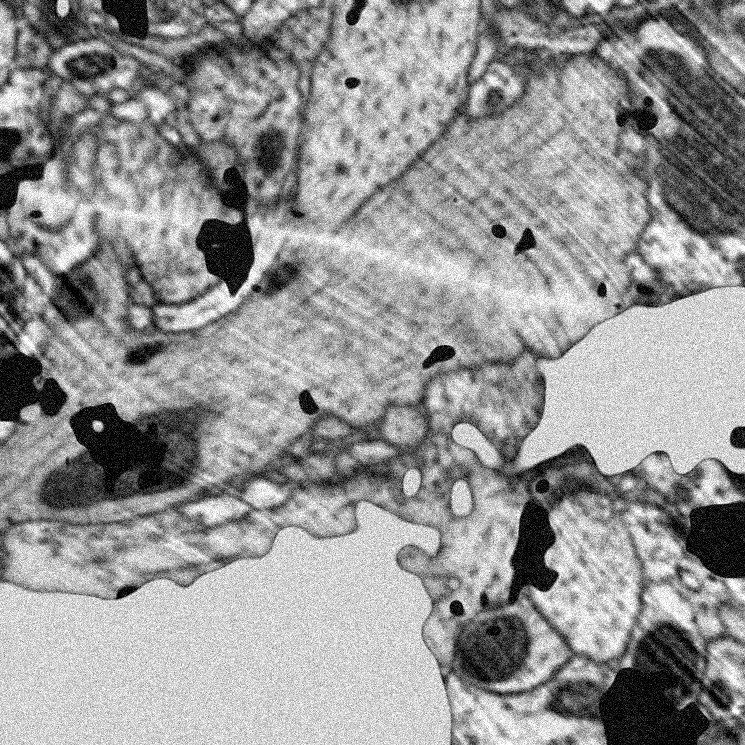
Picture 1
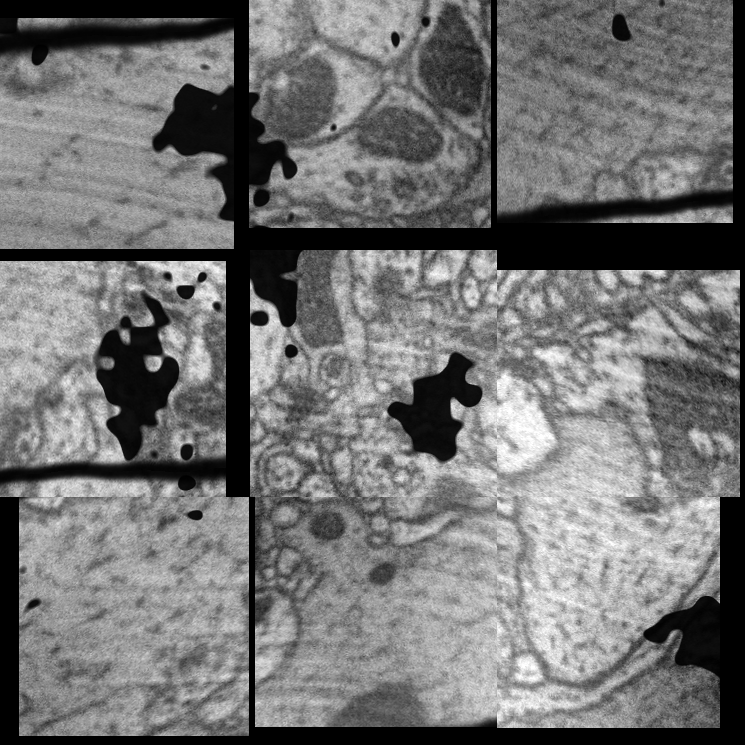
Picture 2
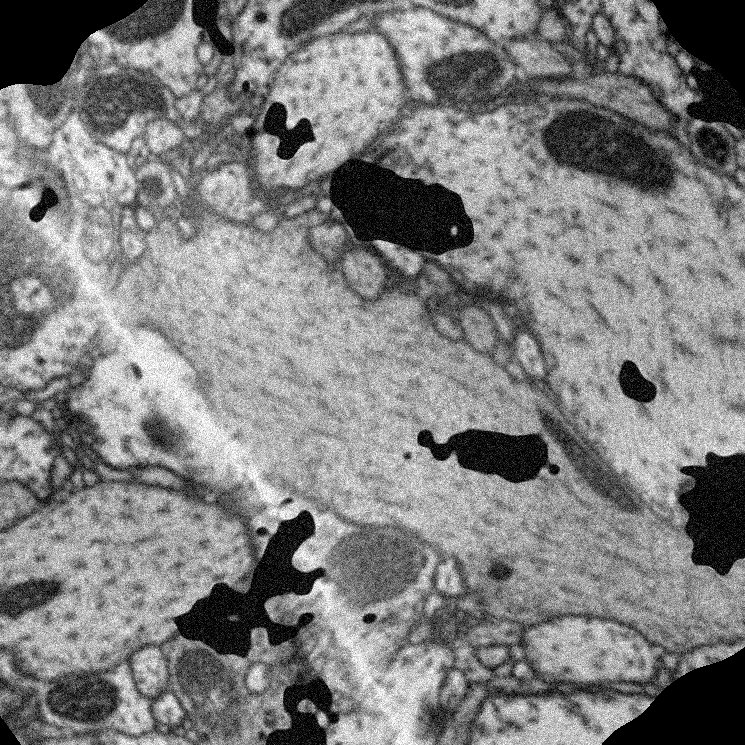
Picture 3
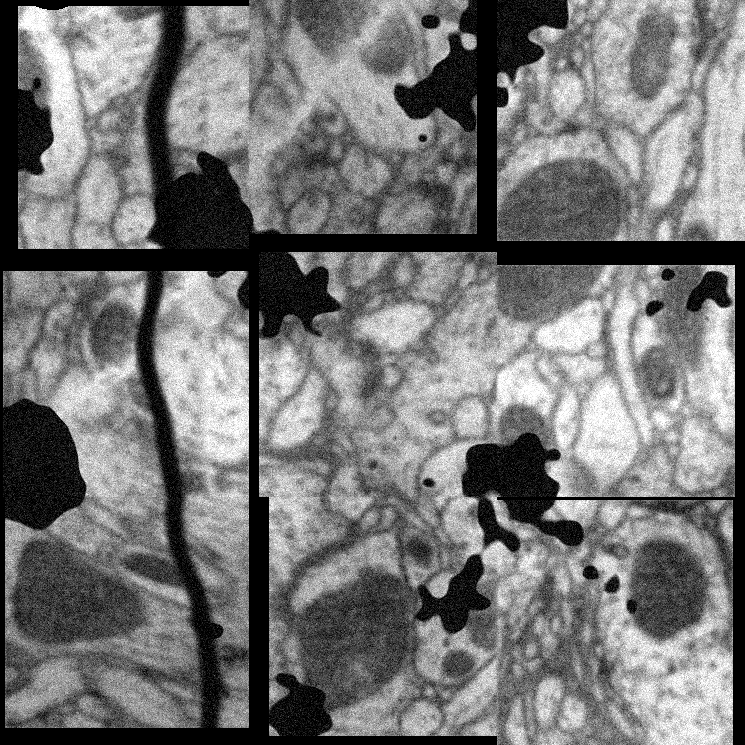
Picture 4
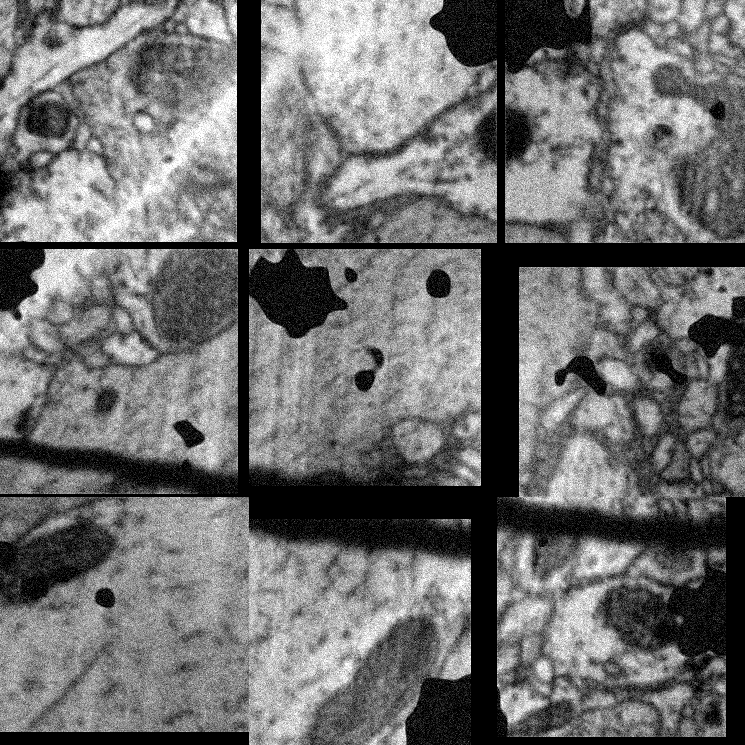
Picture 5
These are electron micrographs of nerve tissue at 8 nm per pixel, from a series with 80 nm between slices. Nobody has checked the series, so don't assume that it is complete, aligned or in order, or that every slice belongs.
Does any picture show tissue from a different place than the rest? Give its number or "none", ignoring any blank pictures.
4

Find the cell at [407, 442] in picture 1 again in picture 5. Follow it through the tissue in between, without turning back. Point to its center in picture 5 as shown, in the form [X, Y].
[416, 440]

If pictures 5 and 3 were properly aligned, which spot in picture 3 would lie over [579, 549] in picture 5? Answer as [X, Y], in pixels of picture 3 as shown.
[435, 51]

